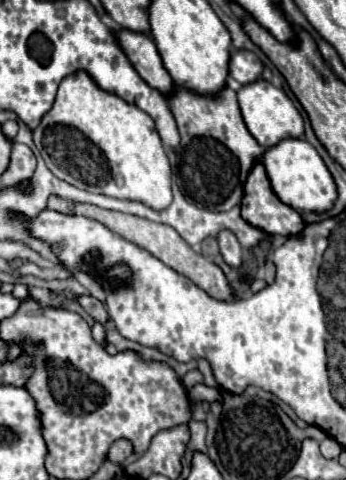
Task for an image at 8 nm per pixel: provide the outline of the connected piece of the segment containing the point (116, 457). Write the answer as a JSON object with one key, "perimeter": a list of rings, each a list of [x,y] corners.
{"perimeter":[[[119,439],[119,441],[115,441],[115,443],[111,445],[107,459],[109,459],[111,463],[121,463],[121,461],[125,461],[131,453],[133,453],[133,445],[131,445],[127,439]]]}

